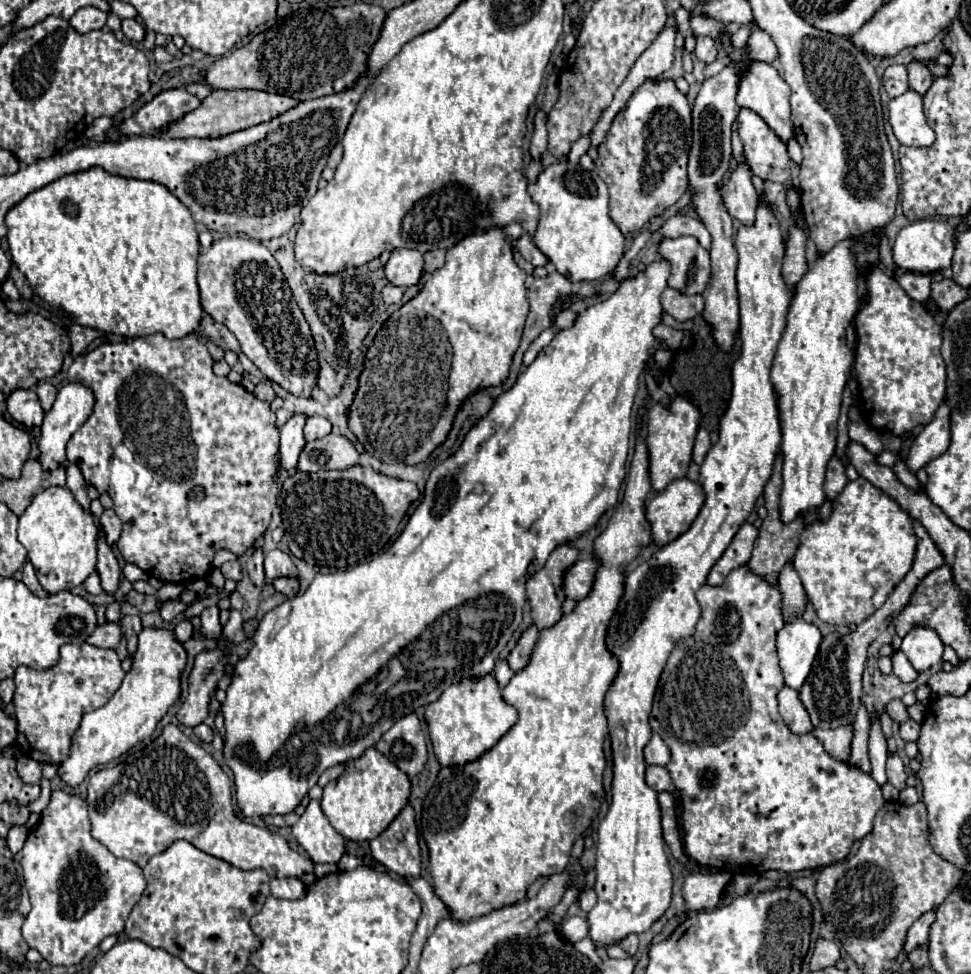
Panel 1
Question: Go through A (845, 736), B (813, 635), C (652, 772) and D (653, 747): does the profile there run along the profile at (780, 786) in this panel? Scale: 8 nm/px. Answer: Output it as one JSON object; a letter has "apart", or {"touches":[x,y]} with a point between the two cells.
{"A":{"touches":[827,751]},"B":{"touches":[777,654]},"C":{"touches":[671,779]},"D":{"touches":[665,745]}}

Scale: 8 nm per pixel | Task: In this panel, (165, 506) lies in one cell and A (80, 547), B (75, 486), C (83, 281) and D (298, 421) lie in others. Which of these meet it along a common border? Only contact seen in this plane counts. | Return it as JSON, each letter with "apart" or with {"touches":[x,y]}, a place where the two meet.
{"A":"apart","B":{"touches":[80,470]},"C":{"touches":[163,335]},"D":{"touches":[278,440]}}

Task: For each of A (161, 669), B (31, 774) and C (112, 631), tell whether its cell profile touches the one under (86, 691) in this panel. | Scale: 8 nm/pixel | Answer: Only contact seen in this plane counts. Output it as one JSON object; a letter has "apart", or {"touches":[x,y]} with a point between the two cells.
{"A":{"touches":[90,711]},"B":{"touches":[31,758]},"C":{"touches":[99,647]}}

